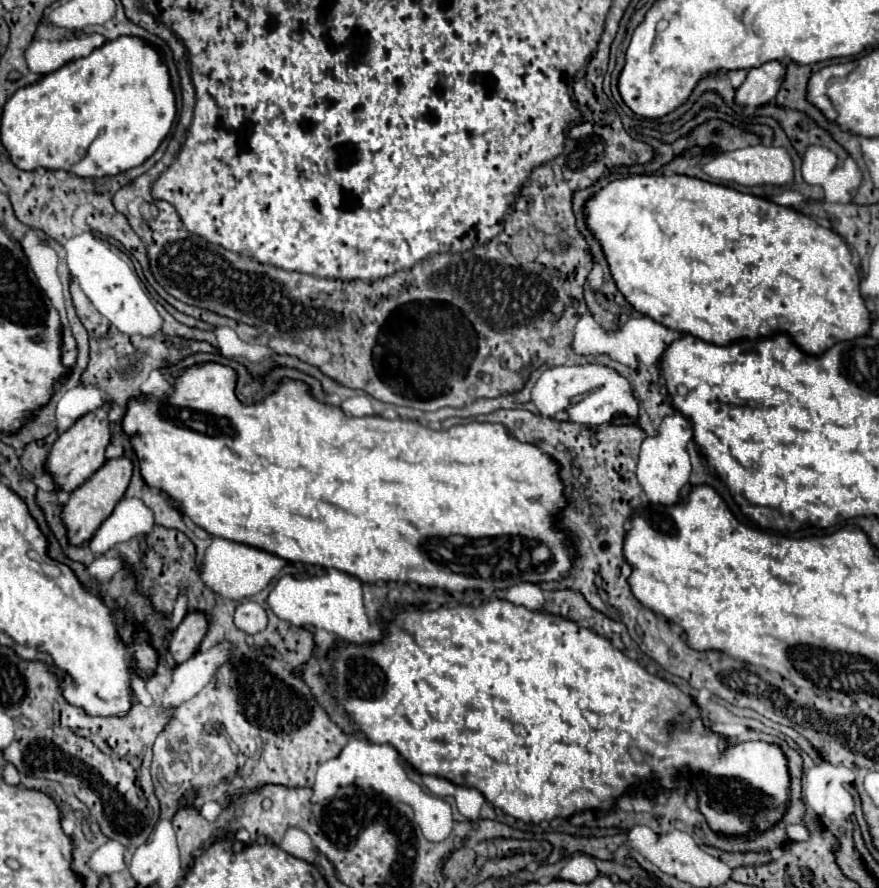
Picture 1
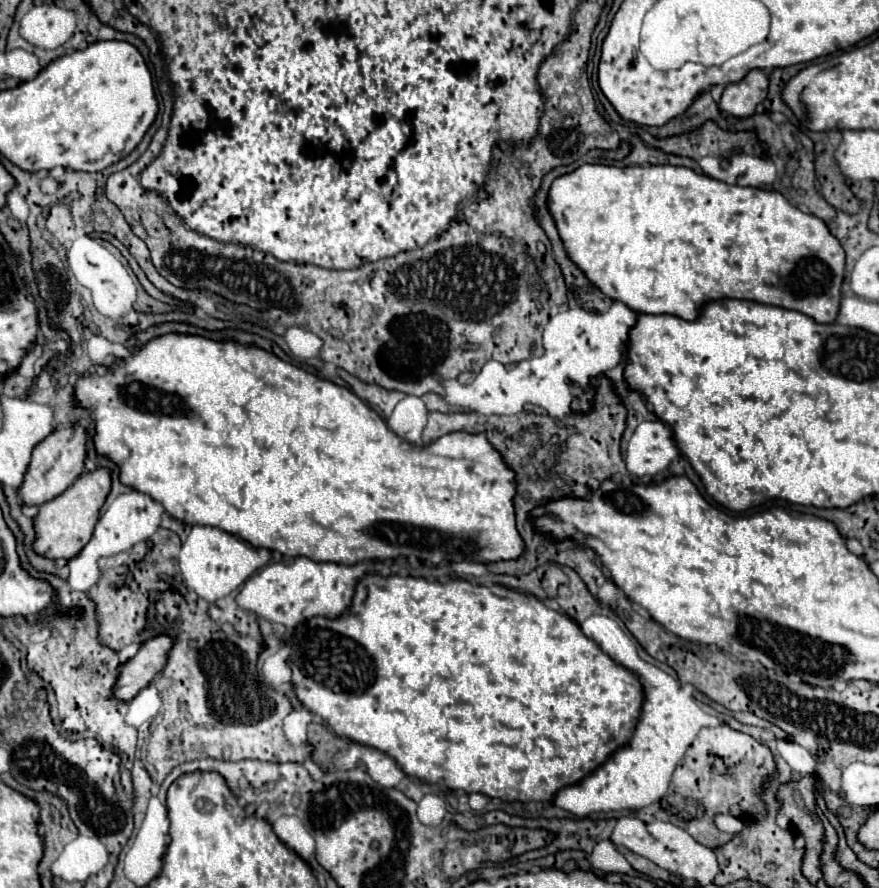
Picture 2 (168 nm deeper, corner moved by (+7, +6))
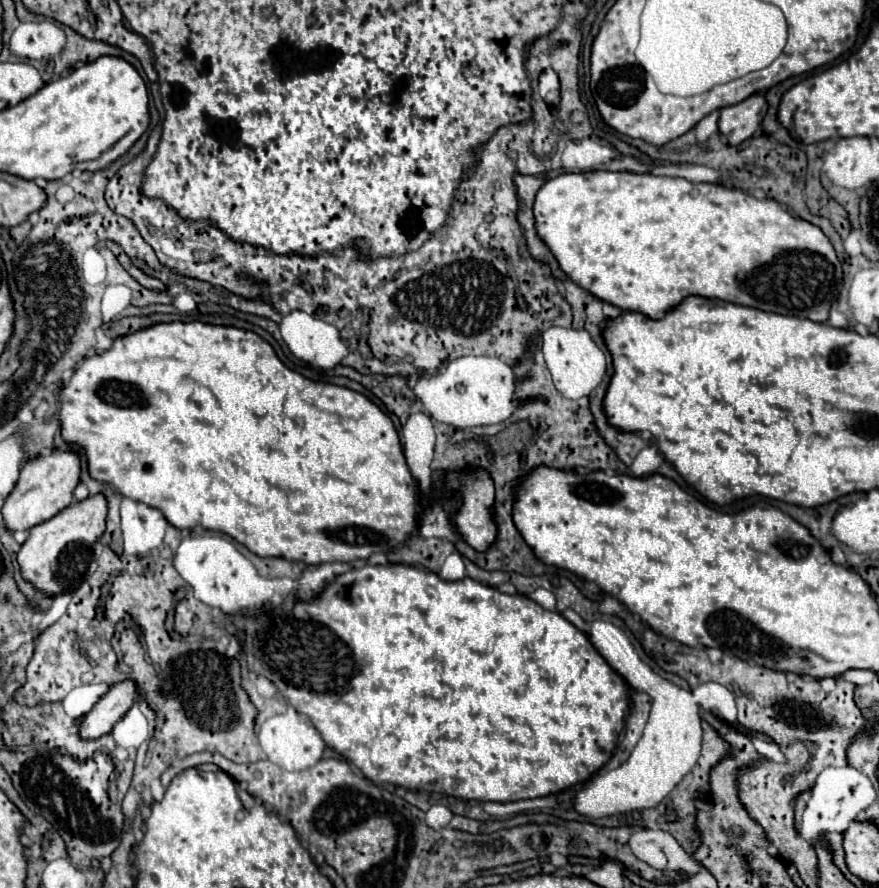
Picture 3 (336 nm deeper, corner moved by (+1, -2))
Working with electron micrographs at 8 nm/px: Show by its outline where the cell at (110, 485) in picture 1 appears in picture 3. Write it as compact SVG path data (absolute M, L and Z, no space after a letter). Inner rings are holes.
M95 494L83 502L67 506L51 520L31 528L27 540L17 552L21 578L41 590L45 596L59 596L77 590L87 576L89 564L95 558L93 544L105 532L105 516L107 502L101 494Z

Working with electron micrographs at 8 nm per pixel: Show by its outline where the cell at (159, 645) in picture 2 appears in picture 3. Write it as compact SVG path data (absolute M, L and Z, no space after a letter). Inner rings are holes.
M131 680L111 686L105 696L83 716L79 724L79 734L83 740L97 740L111 732L117 720L123 718L123 712L133 706L137 700L137 688Z

